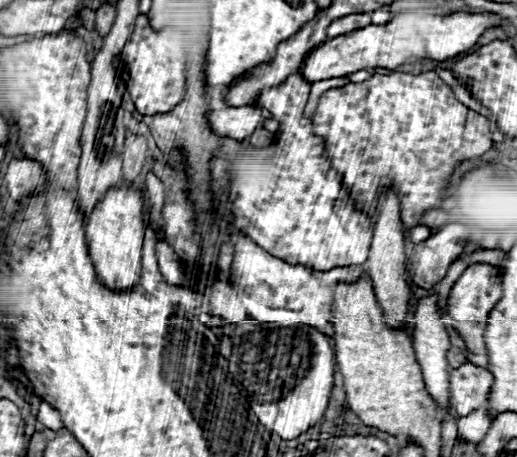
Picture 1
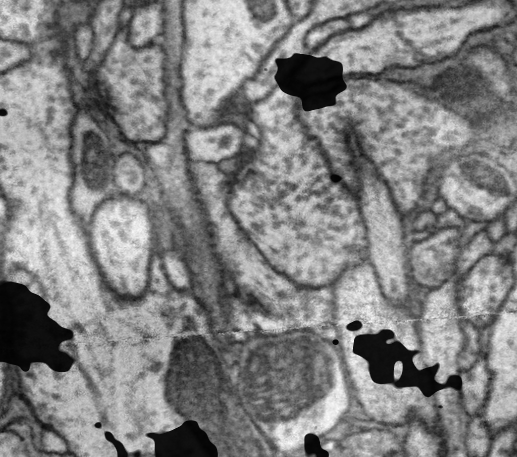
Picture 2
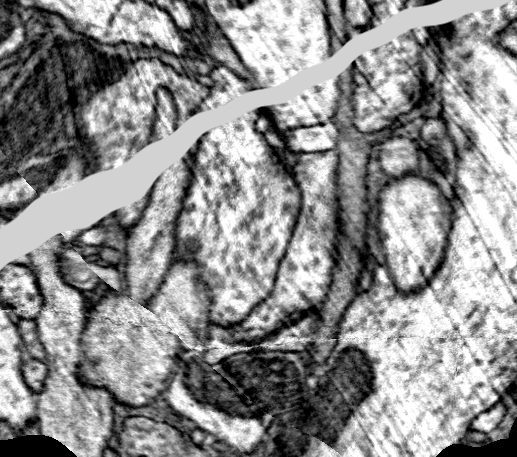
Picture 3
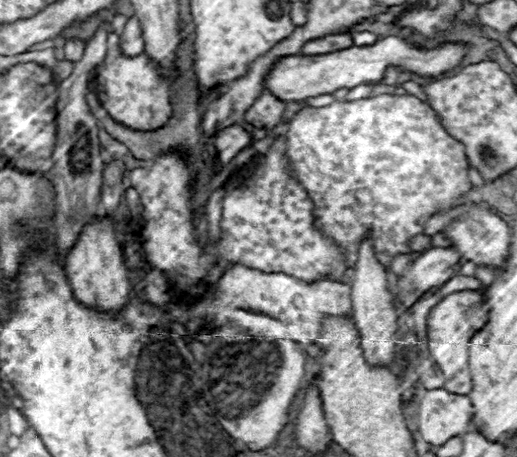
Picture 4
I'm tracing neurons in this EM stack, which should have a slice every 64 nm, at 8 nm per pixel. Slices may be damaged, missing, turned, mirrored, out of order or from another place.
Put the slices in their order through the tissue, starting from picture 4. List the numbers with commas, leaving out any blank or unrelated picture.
4, 1, 2, 3

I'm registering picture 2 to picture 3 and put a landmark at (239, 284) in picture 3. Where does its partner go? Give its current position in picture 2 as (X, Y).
(296, 257)

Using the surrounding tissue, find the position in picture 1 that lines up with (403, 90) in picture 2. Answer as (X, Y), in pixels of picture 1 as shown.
(417, 87)

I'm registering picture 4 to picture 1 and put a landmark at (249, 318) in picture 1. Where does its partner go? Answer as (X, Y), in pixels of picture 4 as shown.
(227, 333)

